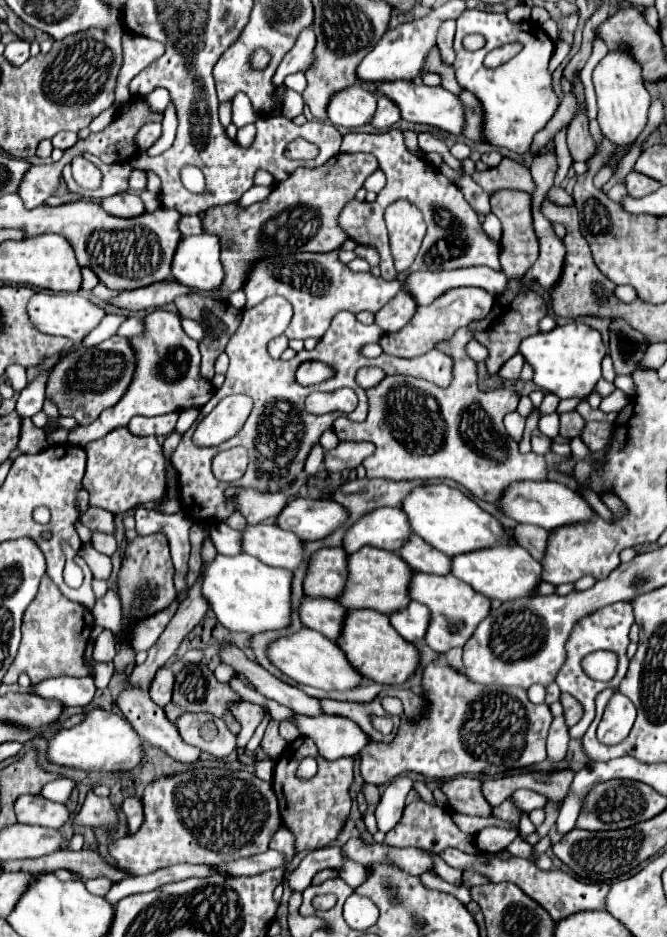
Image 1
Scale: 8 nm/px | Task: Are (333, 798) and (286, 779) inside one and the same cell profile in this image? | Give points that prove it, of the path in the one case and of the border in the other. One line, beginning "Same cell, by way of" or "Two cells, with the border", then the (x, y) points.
Same cell, by way of (310, 789)

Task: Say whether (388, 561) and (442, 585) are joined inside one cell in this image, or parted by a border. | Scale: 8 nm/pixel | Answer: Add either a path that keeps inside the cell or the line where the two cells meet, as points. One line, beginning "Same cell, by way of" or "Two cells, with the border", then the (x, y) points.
Two cells, with the border (411, 601), (410, 597), (407, 595), (407, 591), (410, 580), (413, 576), (413, 571)

